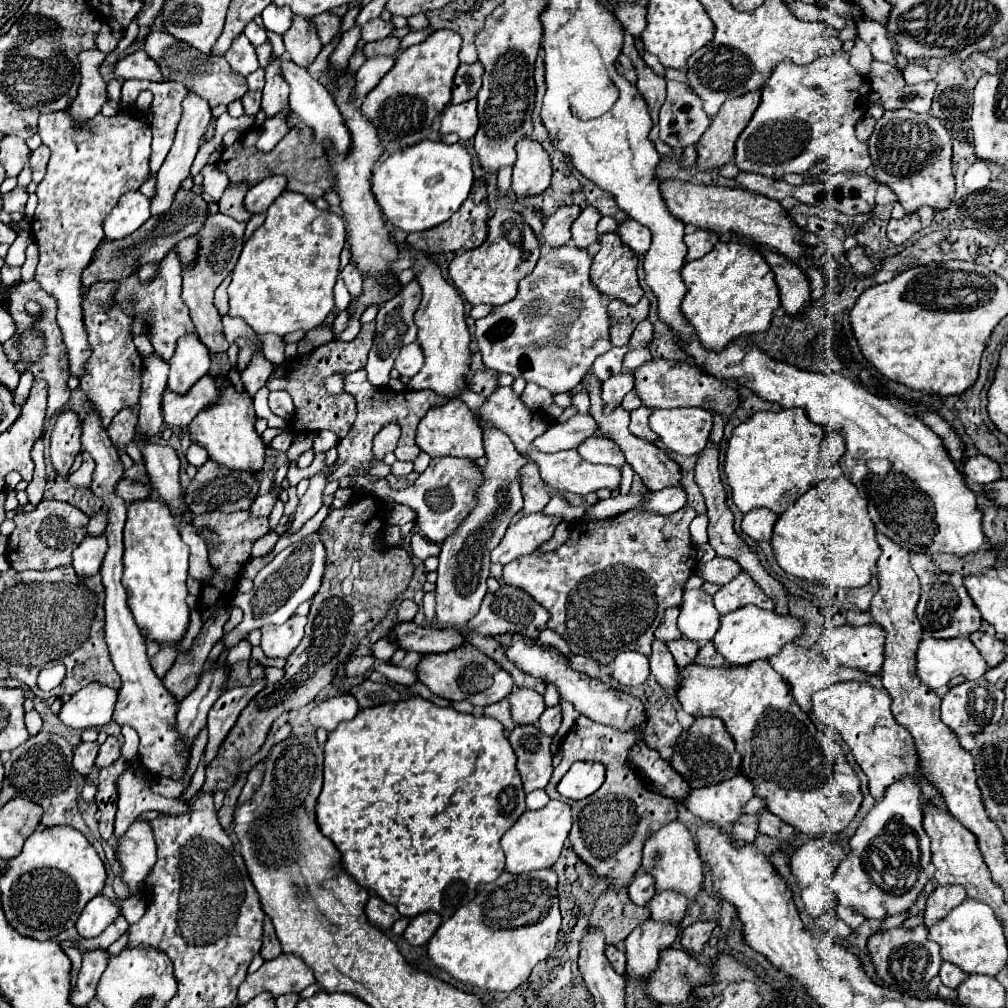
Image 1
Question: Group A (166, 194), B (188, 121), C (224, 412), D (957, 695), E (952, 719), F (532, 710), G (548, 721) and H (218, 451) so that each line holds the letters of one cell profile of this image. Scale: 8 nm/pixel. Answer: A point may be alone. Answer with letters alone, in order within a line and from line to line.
A B
C H
D E
F
G

